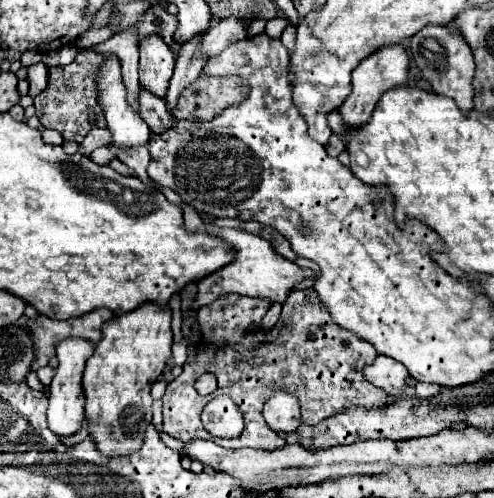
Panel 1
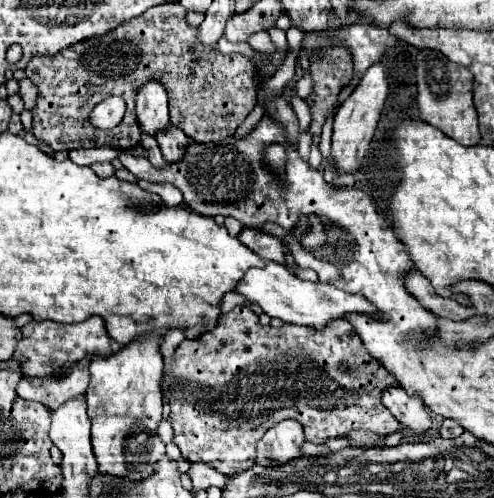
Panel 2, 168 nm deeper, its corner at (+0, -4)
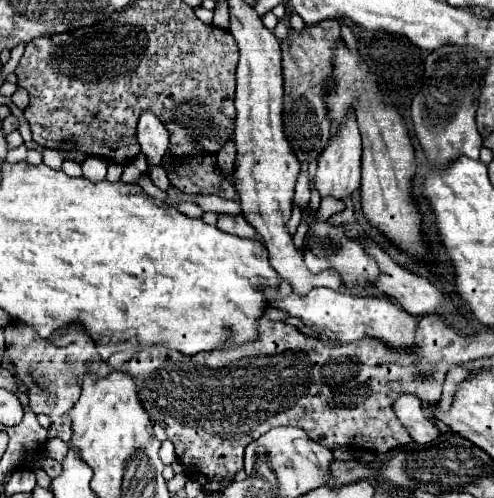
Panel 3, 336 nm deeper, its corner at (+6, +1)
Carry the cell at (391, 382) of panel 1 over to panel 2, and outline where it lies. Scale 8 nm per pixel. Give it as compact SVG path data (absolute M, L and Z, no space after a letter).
M386 388L382 394L382 402L392 412L392 416L414 434L422 436L432 428L428 408L422 404L420 398L410 396L404 388Z

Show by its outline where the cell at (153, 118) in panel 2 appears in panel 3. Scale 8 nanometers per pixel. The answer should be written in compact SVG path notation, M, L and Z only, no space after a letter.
M142 111L138 119L138 143L142 147L142 153L148 157L148 167L160 165L164 155L168 153L170 133L152 111Z

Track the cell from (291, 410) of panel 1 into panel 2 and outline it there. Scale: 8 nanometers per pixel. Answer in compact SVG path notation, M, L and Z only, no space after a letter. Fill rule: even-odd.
M284 420L272 426L256 446L256 464L270 468L270 466L284 466L292 460L304 456L302 452L304 432L296 420ZM270 460L274 464L264 464Z

